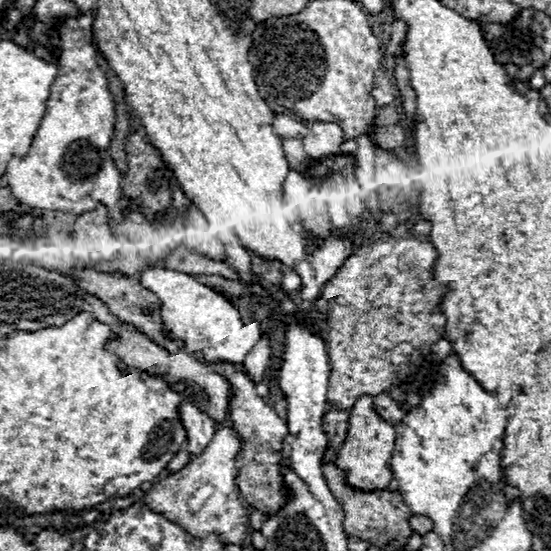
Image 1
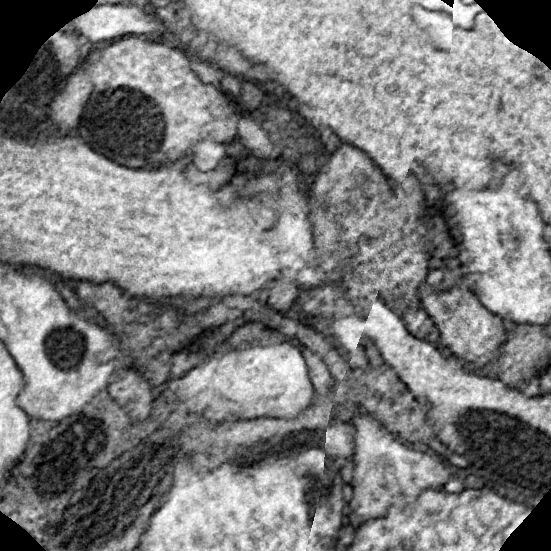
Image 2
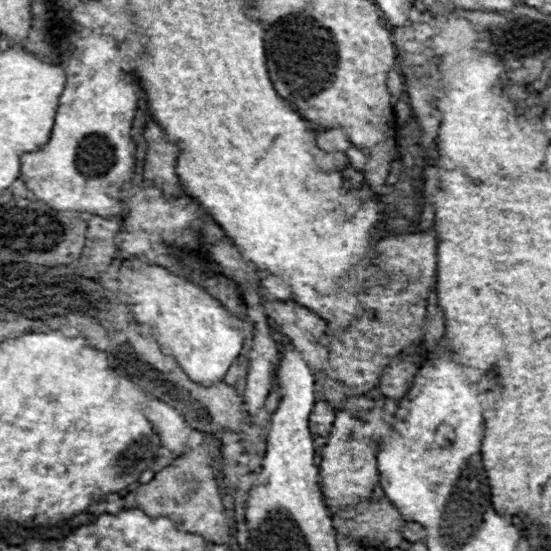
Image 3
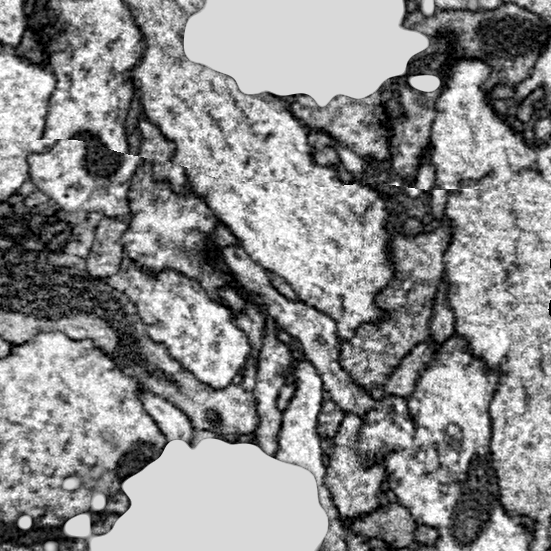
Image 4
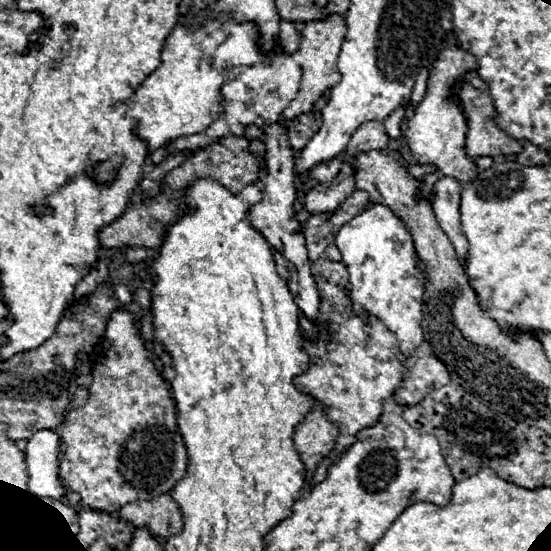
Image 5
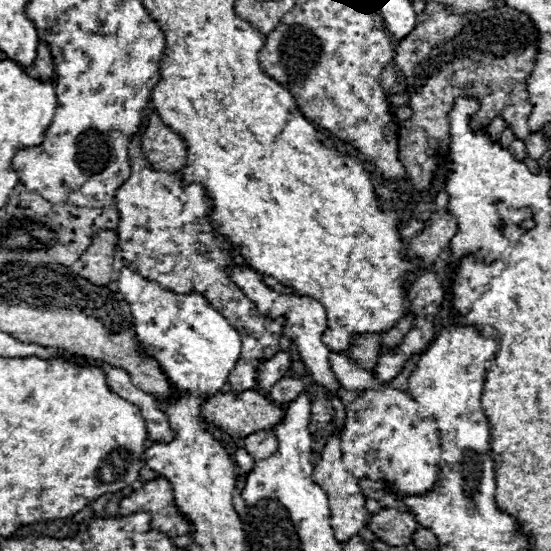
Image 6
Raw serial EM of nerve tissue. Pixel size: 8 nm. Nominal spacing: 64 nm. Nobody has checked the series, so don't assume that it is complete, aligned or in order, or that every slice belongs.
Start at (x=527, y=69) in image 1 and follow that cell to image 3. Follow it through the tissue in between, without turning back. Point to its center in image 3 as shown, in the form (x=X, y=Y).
(x=523, y=40)

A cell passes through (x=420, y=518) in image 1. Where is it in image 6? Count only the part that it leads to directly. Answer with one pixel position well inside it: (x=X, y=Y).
(x=424, y=539)

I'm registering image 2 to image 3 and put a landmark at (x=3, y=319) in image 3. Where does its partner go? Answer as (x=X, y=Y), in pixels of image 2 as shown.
(x=129, y=523)

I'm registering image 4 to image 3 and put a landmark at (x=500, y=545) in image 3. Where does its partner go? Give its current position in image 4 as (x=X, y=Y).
(x=508, y=545)

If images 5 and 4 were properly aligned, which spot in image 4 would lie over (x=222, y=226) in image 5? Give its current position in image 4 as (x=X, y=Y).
(x=354, y=293)

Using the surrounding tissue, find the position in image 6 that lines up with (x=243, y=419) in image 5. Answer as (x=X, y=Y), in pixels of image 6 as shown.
(x=236, y=134)

